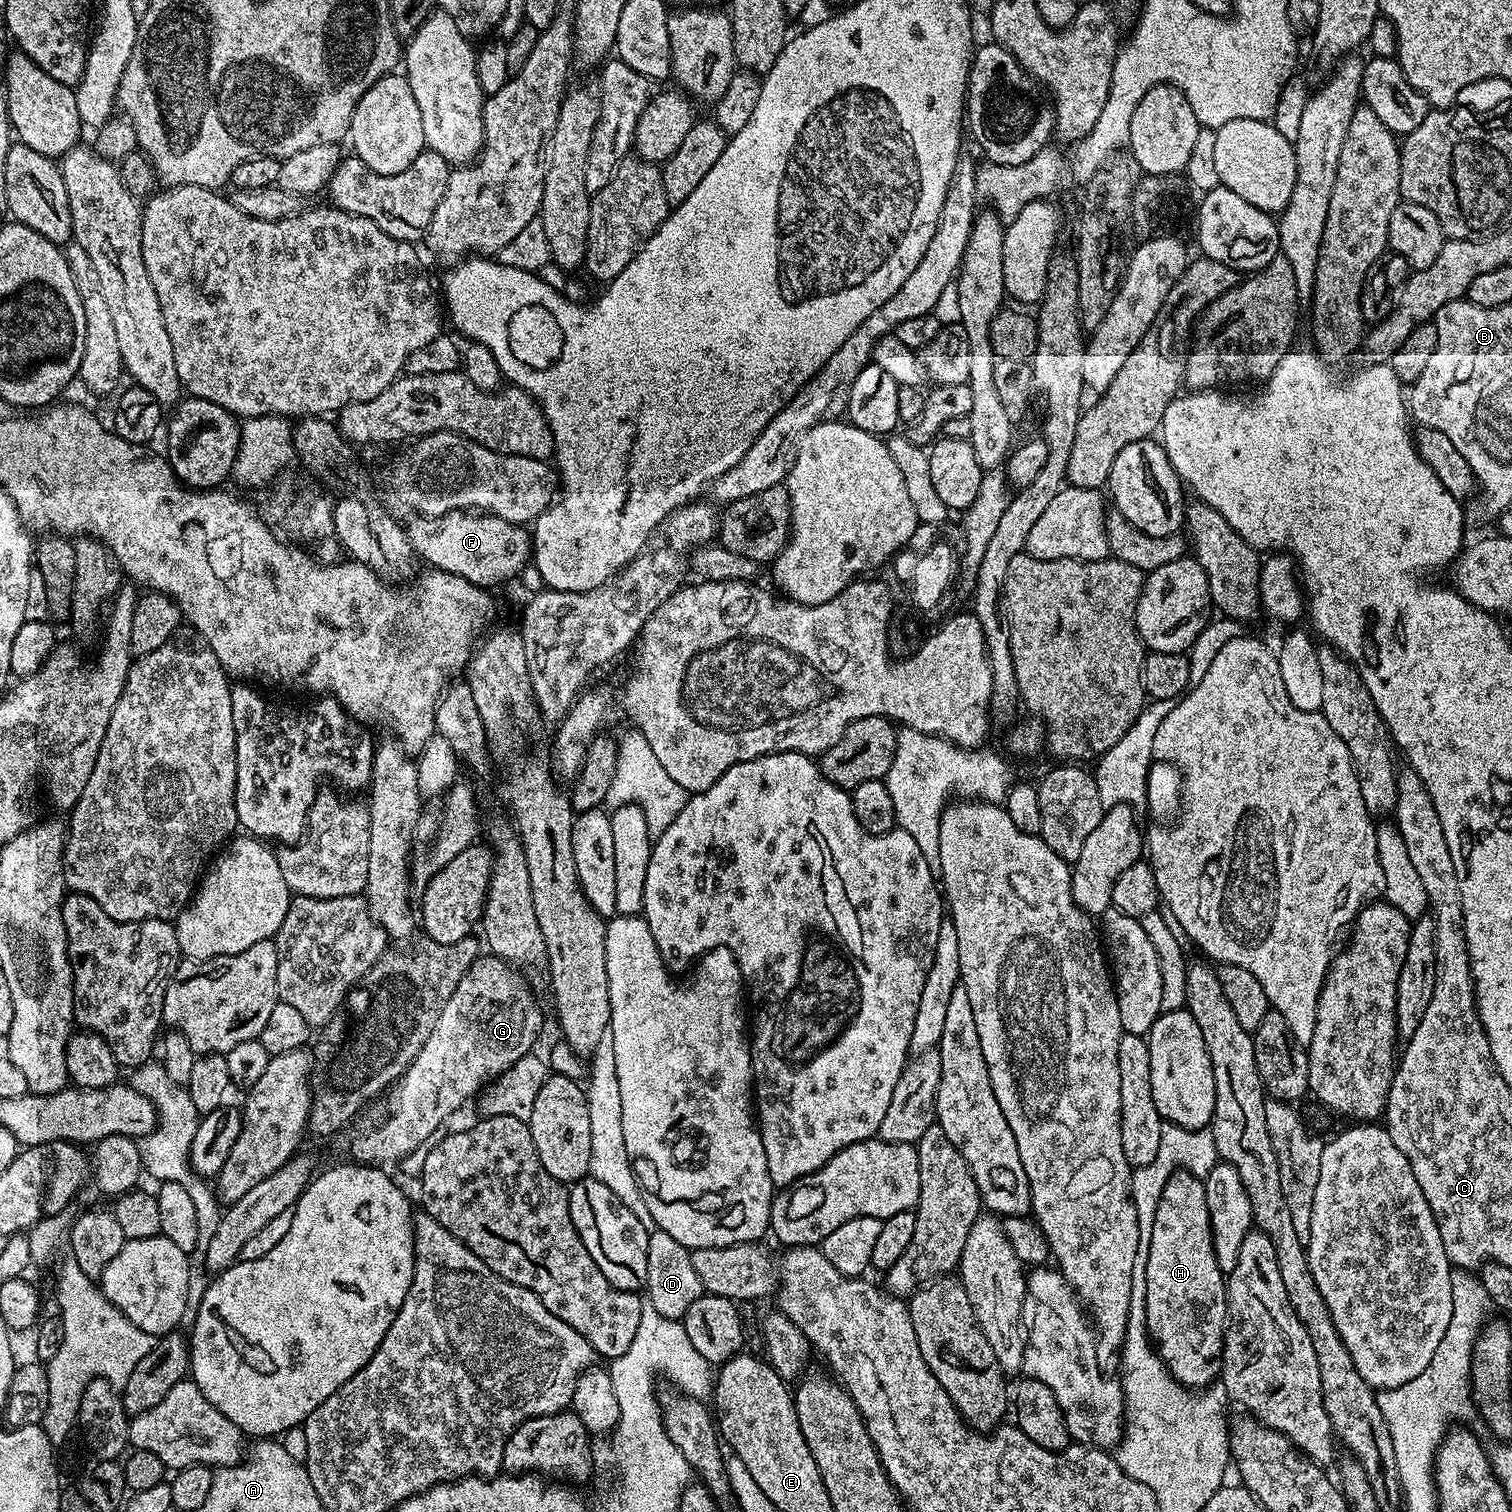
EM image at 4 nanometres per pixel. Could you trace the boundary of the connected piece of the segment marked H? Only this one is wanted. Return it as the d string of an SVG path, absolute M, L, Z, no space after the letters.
M1177 1170L1160 1195L1150 1246L1146 1258L1146 1322L1148 1334L1170 1374L1185 1388L1199 1390L1219 1377L1224 1351L1224 1327L1228 1324L1228 1285L1226 1273L1218 1266L1212 1241L1212 1219L1206 1206L1205 1181L1193 1172Z

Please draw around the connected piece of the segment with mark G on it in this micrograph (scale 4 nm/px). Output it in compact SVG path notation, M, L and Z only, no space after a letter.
M482 954L472 963L470 970L466 970L462 982L458 982L454 994L444 1004L436 1028L430 1030L430 1038L426 1038L412 1065L391 1089L392 1105L388 1108L388 1117L373 1132L353 1138L353 1161L369 1166L395 1165L416 1148L431 1141L441 1131L440 1123L447 1116L454 1115L473 1095L472 1100L484 1088L482 1086L488 1079L491 1081L501 1077L512 1064L536 1048L536 1039L544 1028L544 1012L539 1002L532 997L530 989L512 984L512 973L513 966L493 954Z

